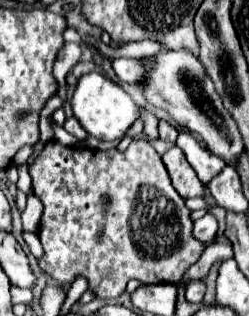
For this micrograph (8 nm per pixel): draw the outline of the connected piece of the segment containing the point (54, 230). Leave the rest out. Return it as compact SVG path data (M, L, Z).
M135 138L125 152L119 152L117 148L105 152L69 148L51 140L33 158L29 174L33 178L33 194L43 202L39 224L43 256L37 258L37 262L39 268L61 286L73 284L79 276L85 276L95 298L113 300L125 292L131 278L137 278L143 284L177 284L207 248L205 242L193 236L191 210L171 186L161 156L147 138Z

